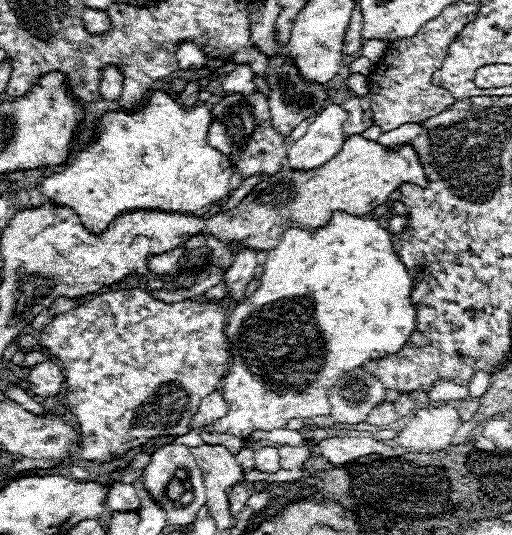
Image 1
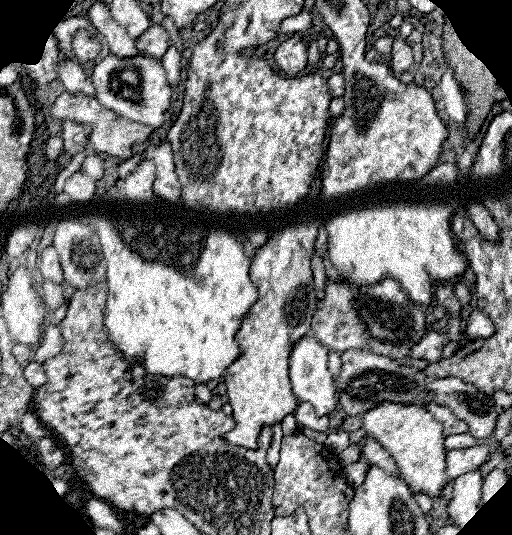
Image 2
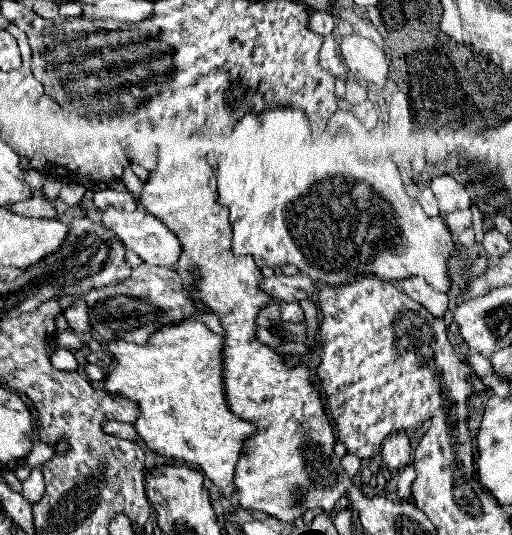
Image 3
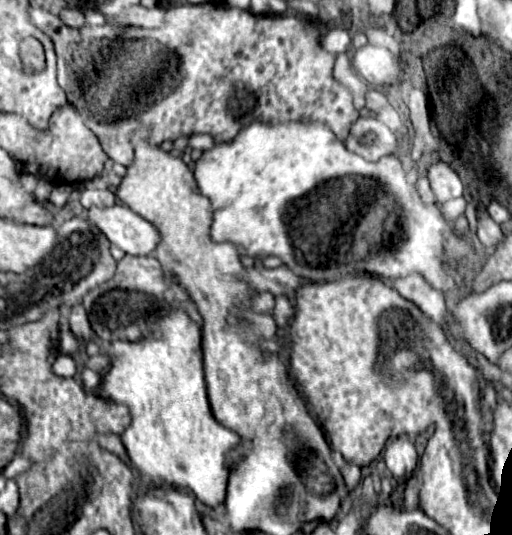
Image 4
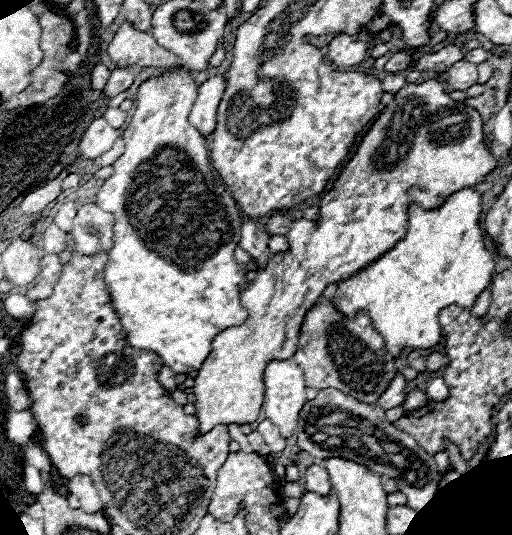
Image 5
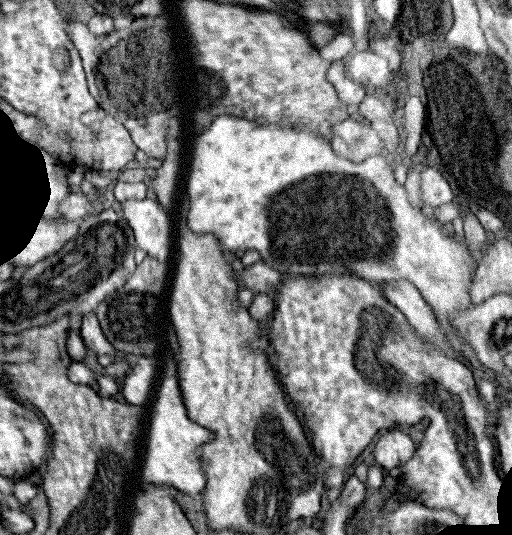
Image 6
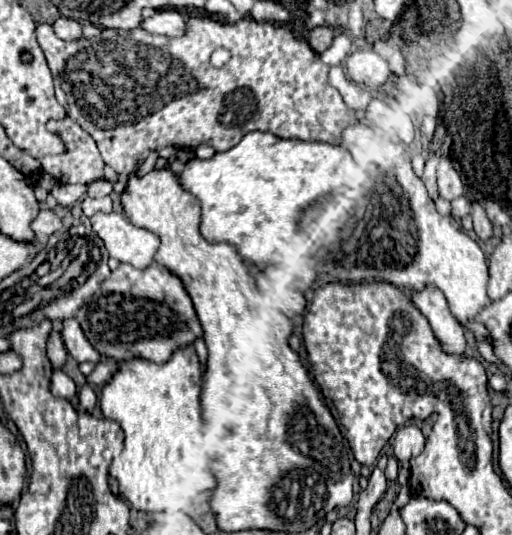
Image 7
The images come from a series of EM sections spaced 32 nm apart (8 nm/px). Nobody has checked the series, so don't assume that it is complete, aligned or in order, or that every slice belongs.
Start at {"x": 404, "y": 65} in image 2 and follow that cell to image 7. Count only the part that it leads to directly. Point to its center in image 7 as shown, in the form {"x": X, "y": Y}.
{"x": 344, "y": 532}

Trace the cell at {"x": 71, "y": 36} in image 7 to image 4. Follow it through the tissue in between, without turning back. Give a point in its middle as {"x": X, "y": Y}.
{"x": 73, "y": 18}

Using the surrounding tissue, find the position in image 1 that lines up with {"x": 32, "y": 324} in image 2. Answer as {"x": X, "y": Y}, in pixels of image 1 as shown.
{"x": 437, "y": 415}

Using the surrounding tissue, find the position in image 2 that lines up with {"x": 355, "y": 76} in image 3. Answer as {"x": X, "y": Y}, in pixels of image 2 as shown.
{"x": 43, "y": 308}

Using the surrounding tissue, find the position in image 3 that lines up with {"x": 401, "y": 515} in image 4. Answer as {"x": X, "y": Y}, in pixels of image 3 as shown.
{"x": 393, "y": 507}

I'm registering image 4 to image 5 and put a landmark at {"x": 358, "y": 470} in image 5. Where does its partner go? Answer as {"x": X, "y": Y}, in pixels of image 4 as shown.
{"x": 30, "y": 256}

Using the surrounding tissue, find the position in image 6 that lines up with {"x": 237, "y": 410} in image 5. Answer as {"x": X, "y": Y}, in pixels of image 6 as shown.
{"x": 165, "y": 175}

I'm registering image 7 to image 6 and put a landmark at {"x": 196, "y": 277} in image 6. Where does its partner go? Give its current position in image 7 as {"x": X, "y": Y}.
{"x": 217, "y": 284}

